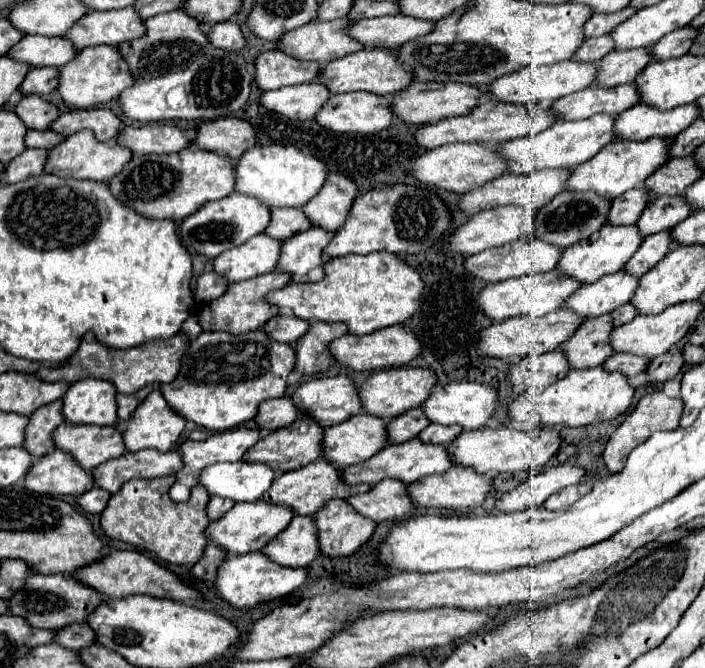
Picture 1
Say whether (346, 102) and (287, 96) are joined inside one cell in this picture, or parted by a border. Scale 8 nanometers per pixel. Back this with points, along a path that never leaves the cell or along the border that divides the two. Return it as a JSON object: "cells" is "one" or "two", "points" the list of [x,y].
{"cells":"two","points":[[314,120],[317,111],[321,110],[322,104],[325,104],[325,101],[332,94]]}

